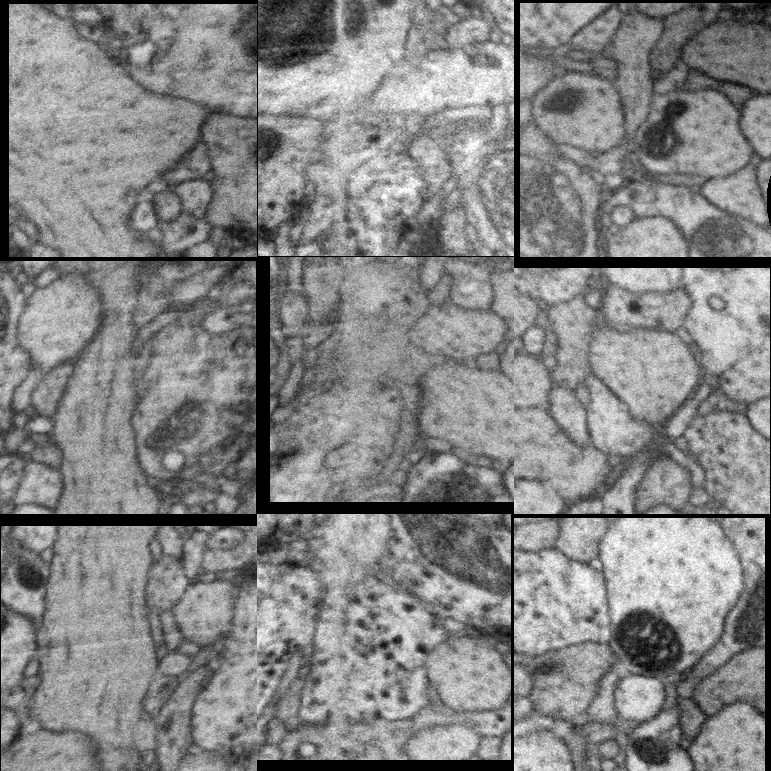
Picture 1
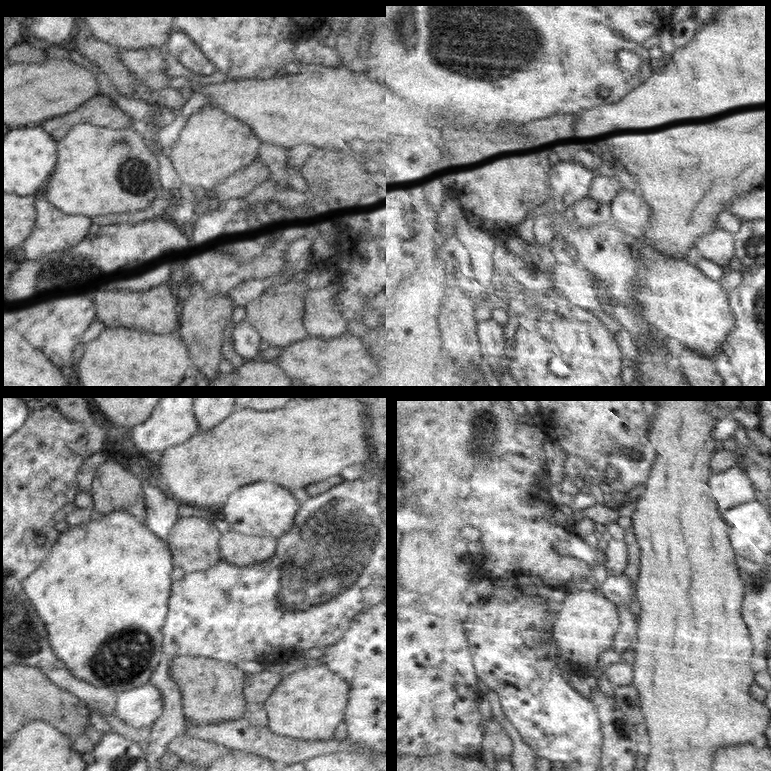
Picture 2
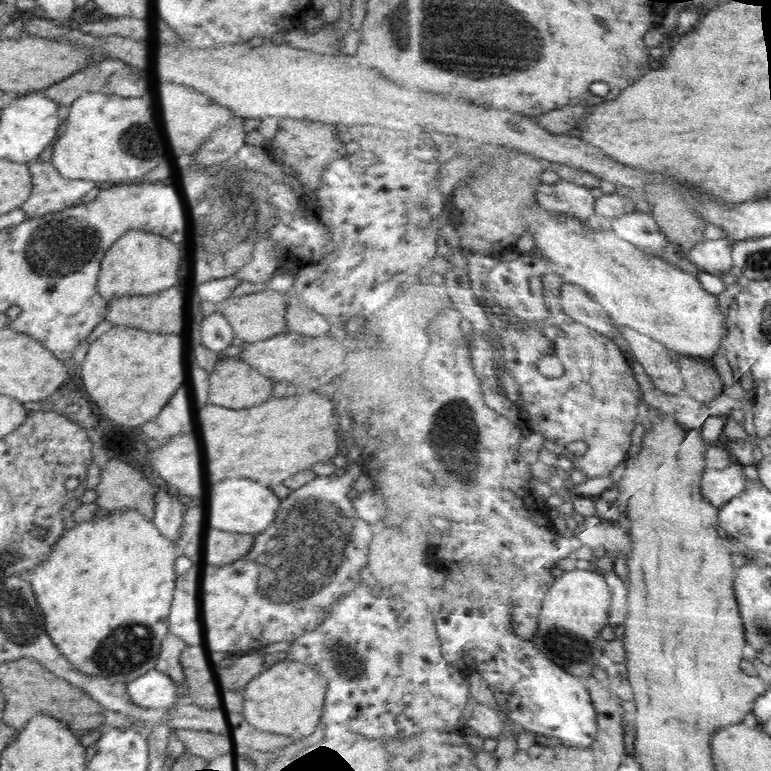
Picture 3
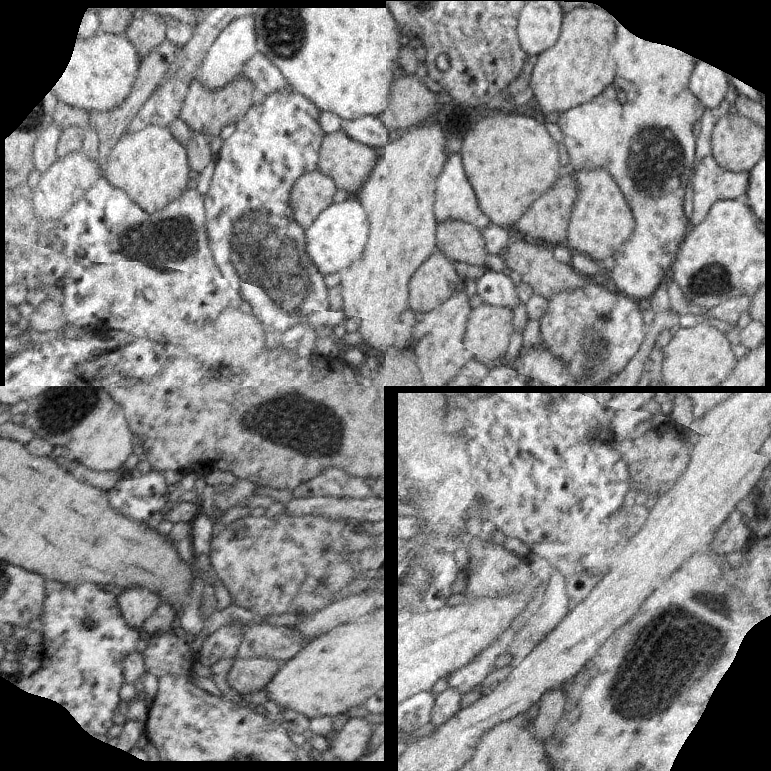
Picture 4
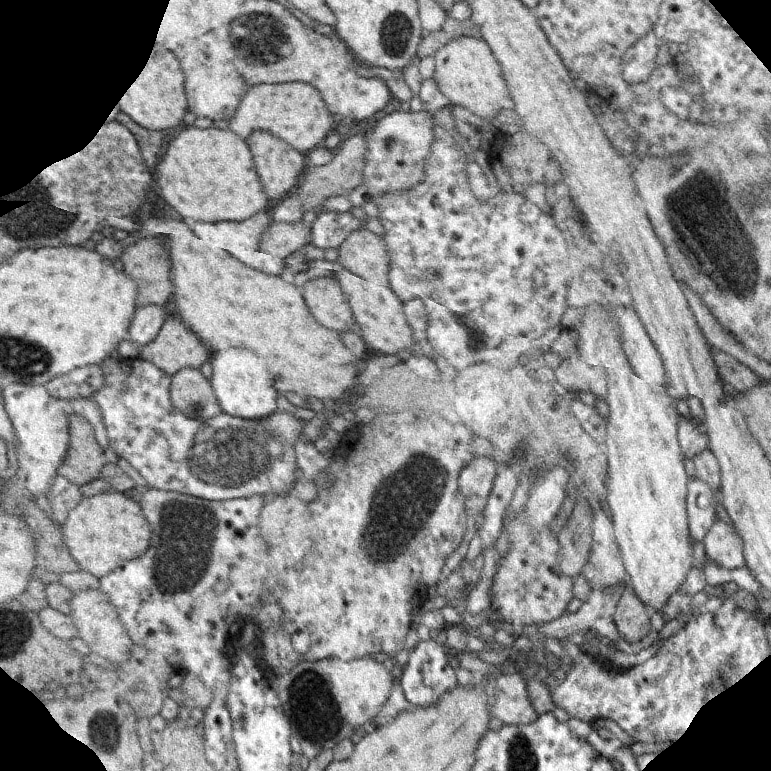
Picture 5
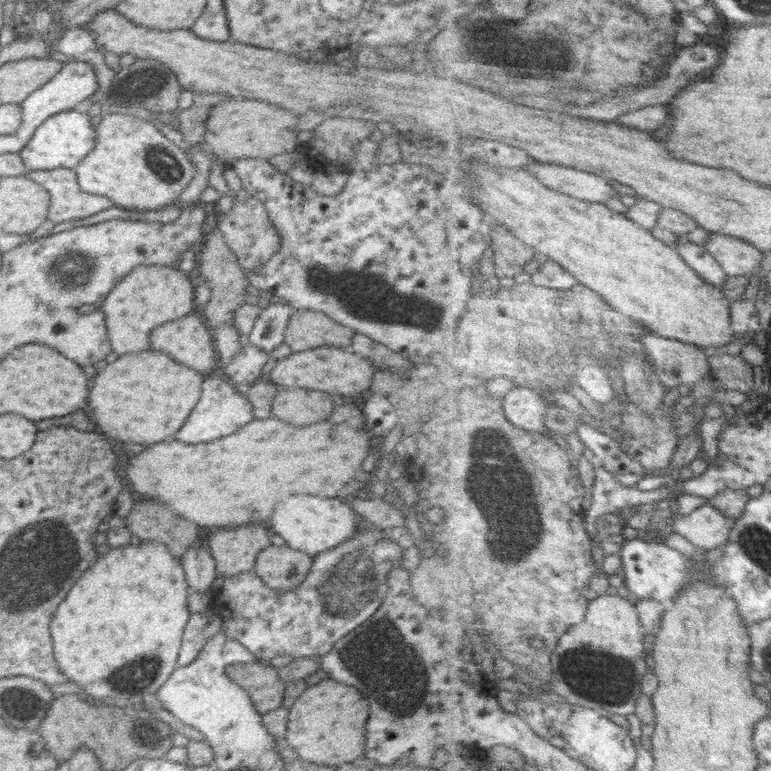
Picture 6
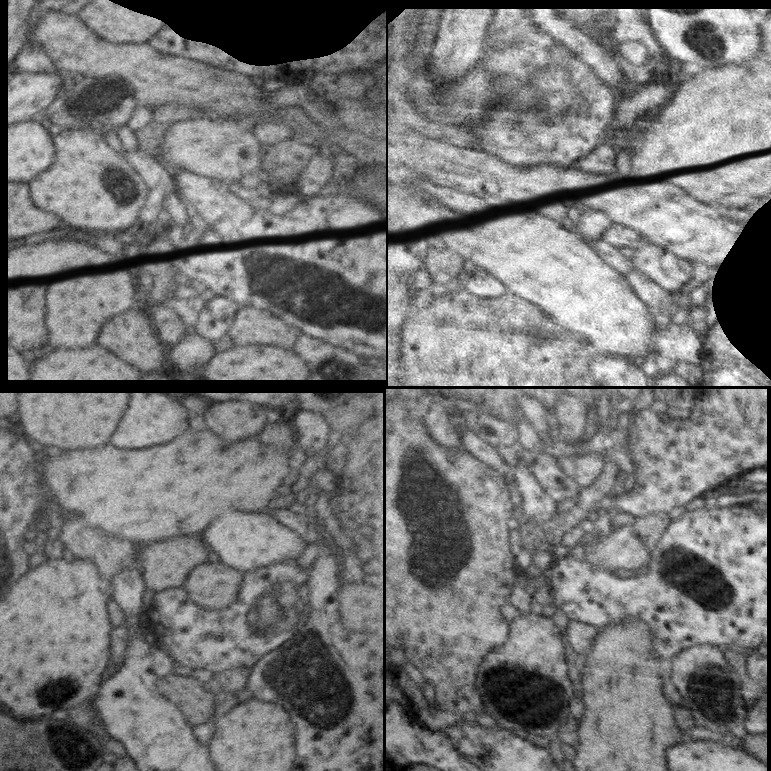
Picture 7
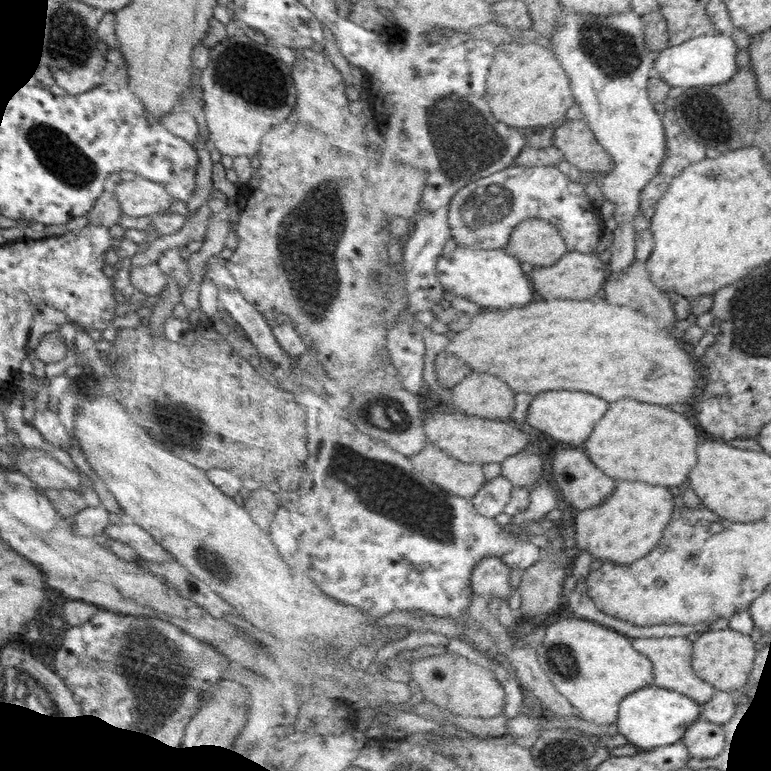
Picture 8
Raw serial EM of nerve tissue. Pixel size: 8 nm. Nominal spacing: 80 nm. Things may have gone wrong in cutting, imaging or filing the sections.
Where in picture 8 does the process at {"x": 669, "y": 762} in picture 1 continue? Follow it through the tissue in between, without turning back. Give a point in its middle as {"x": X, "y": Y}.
{"x": 707, "y": 59}

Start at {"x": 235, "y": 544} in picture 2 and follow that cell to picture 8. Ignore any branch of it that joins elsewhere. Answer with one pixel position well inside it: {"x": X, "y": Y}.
{"x": 539, "y": 243}

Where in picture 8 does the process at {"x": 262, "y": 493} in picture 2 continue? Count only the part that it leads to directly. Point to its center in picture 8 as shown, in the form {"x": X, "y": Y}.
{"x": 492, "y": 278}

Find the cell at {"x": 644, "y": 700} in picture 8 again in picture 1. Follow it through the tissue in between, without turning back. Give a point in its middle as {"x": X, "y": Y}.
{"x": 767, "y": 122}

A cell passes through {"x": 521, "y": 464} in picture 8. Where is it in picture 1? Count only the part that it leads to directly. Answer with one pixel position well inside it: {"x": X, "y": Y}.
{"x": 564, "y": 408}

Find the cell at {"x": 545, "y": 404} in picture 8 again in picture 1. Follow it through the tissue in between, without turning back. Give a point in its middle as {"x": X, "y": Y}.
{"x": 611, "y": 429}

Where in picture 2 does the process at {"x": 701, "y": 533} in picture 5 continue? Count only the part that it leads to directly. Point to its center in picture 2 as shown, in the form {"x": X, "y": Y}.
{"x": 630, "y": 209}

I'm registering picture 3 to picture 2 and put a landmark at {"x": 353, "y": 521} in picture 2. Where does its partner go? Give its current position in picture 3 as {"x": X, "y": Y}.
{"x": 327, "y": 514}

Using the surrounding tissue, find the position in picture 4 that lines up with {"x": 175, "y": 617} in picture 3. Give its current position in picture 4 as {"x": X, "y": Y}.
{"x": 290, "y": 89}

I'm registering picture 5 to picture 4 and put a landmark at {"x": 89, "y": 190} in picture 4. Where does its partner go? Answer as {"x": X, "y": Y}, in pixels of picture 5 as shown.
{"x": 109, "y": 594}

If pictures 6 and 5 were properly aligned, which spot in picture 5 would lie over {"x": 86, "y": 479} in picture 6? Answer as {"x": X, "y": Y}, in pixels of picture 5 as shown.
{"x": 107, "y": 185}

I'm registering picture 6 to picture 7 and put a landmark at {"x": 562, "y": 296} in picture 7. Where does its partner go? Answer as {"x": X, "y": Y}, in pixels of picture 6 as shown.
{"x": 626, "y": 285}

